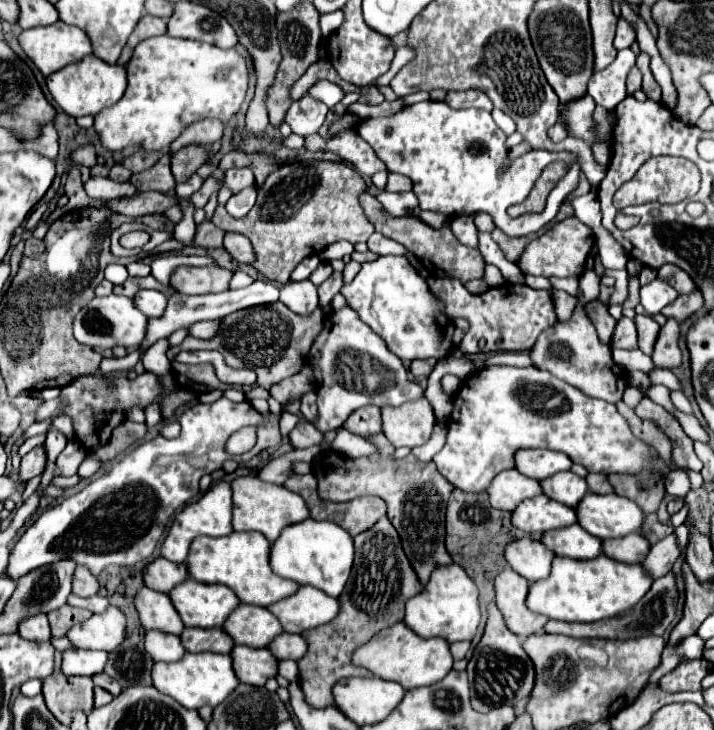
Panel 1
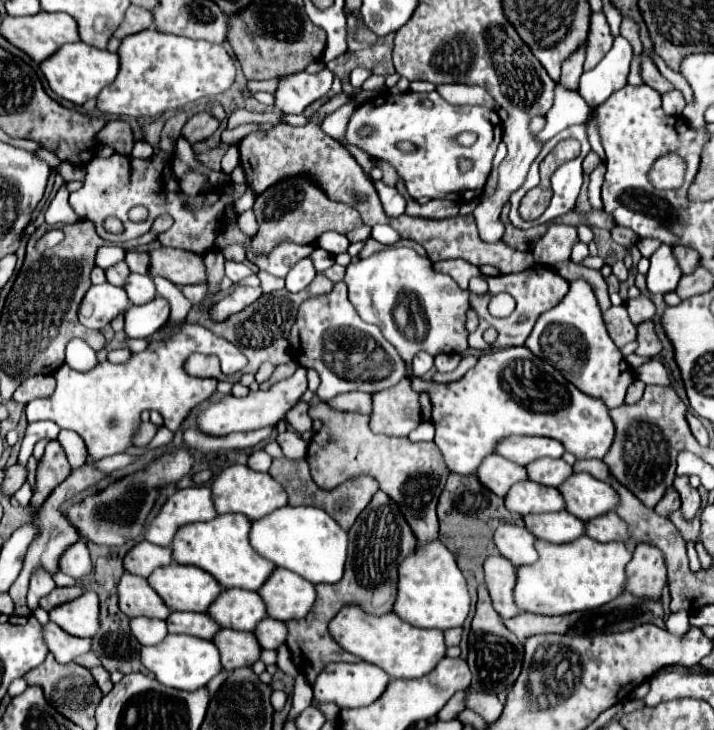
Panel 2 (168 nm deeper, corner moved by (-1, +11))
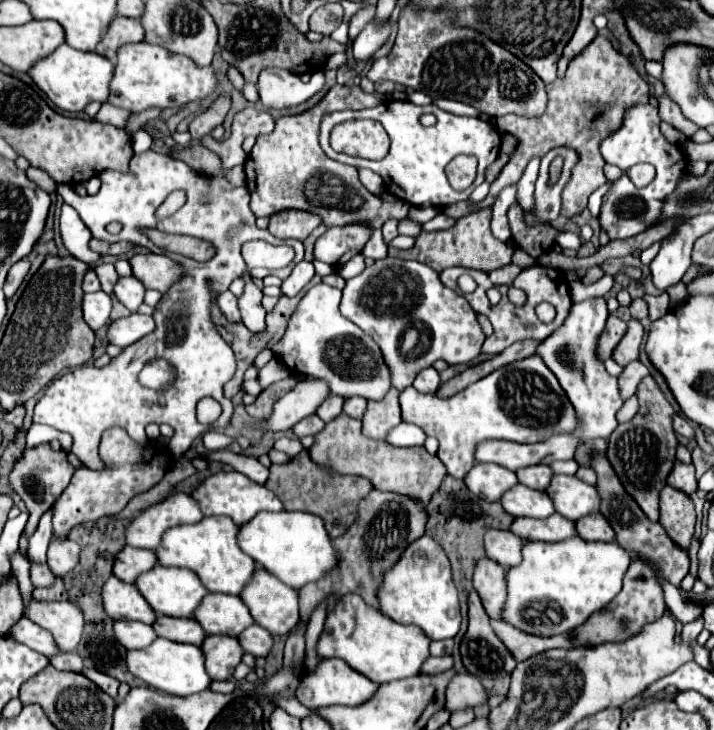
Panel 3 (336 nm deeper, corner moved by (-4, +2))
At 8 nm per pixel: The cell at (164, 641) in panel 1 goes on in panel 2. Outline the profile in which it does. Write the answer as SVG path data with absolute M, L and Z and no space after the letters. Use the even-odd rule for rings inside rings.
M135 617L131 619L133 635L141 645L157 645L167 637L167 623L153 617Z

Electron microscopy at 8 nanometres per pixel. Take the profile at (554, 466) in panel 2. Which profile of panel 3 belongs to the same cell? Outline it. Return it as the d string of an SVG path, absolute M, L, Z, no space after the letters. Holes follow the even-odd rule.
M536 464L536 466L526 466L526 468L516 470L516 476L518 476L518 482L528 488L546 490L552 478L552 470L546 464Z

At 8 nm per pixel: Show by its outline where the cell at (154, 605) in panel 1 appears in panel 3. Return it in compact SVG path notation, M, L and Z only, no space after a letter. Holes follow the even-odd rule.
M110 576L106 584L102 586L102 604L104 612L112 620L138 620L144 624L152 624L156 614L148 606L148 602L142 598L142 594L136 590L134 584L126 584Z

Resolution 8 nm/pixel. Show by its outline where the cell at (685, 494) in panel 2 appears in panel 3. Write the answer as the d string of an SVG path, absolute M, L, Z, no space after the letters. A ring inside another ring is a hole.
M676 460L674 468L668 476L668 484L678 490L684 490L686 494L692 494L698 488L696 476L694 476L694 464L684 464L684 462Z

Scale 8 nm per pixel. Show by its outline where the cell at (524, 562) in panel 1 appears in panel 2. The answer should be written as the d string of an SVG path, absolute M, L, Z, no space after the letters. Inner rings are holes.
M511 523L499 525L499 529L495 531L495 545L499 553L507 557L515 567L533 565L539 559L535 541L537 537L529 533L527 527L519 527Z

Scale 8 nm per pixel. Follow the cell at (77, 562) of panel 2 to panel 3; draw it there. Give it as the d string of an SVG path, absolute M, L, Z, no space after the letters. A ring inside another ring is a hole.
M54 536L50 540L50 546L48 546L46 564L50 566L52 574L64 576L78 566L78 554L80 554L80 546L76 542L72 542L68 538L60 540L60 538Z

